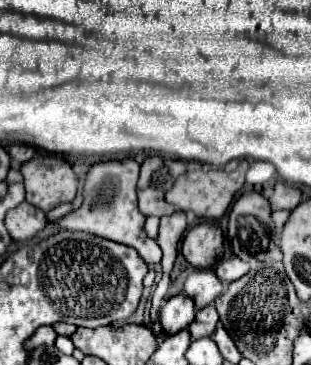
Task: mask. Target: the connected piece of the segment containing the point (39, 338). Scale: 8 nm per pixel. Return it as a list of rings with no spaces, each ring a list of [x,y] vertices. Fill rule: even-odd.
[[[50,325],[40,326],[40,329],[32,335],[30,341],[26,341],[26,349],[35,349],[36,347],[45,345],[53,346],[57,338],[57,333]]]

